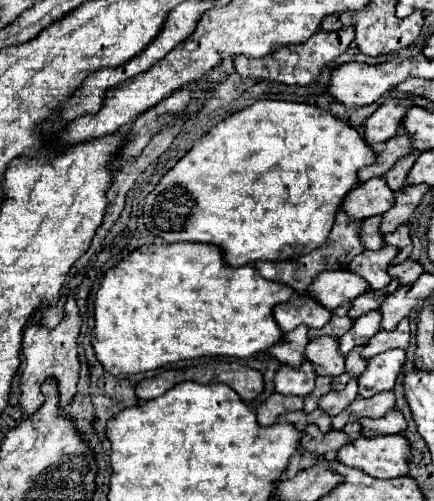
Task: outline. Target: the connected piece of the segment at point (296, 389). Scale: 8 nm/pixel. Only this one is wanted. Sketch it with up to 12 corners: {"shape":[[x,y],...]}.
{"shape":[[312,362],[282,366],[274,378],[276,392],[306,396],[318,374]]}

